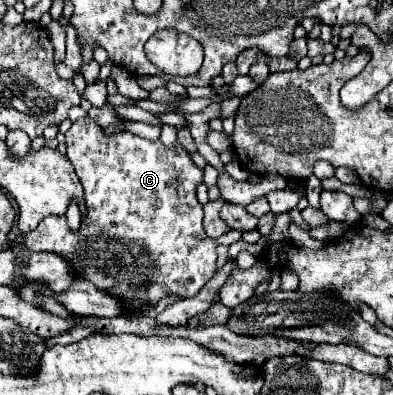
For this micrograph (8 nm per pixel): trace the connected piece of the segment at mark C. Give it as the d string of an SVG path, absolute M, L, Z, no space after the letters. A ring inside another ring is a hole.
M91 118L73 122L65 132L65 144L67 158L85 188L87 220L81 224L79 232L71 232L65 216L45 218L27 234L27 248L31 252L59 252L69 256L69 260L79 266L83 276L95 286L111 294L119 294L135 308L143 306L143 302L157 302L163 294L183 294L183 298L195 296L215 274L215 250L223 240L209 238L203 230L203 204L195 196L197 184L203 182L203 170L191 162L189 152L179 144L165 148L159 140L149 142L131 132L105 134Z

